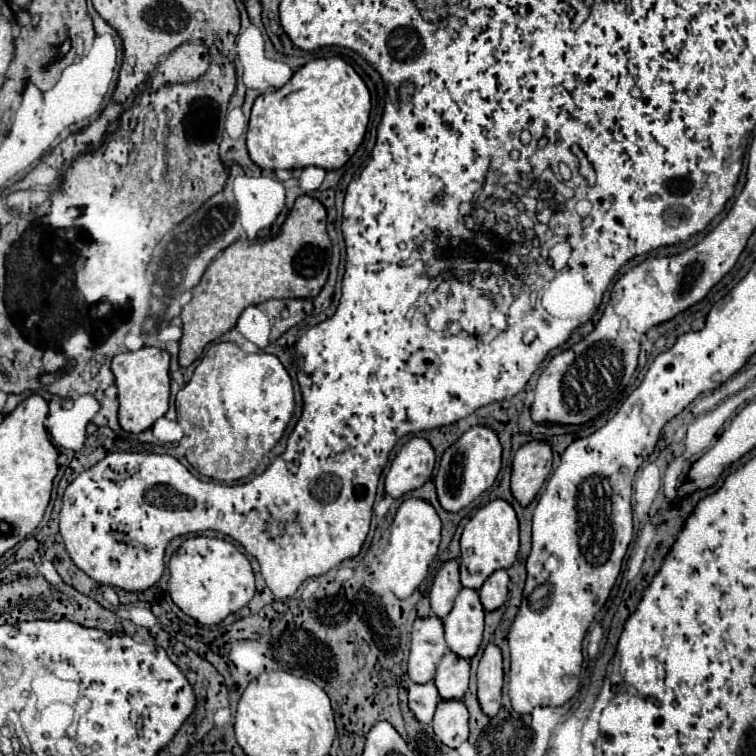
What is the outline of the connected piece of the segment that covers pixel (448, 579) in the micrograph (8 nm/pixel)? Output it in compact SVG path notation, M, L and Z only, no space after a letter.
M446 561L440 571L434 577L432 589L430 589L430 607L432 611L444 619L454 605L454 599L458 591L462 589L460 585L460 573L458 573L458 561Z

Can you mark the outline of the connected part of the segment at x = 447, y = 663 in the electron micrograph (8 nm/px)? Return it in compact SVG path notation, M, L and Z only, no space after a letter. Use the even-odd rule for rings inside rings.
M446 651L434 677L438 695L446 701L462 699L462 695L468 691L468 679L470 679L470 663L466 659L458 659L458 655L454 655L452 651Z

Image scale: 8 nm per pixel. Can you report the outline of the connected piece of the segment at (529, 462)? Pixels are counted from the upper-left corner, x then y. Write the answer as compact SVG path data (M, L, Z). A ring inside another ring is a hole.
M532 441L520 447L512 461L510 489L514 499L526 507L542 489L552 469L552 449L546 443Z

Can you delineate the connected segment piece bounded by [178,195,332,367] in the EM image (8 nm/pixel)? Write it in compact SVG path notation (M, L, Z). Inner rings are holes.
M300 195L296 199L274 239L240 239L226 247L222 255L208 265L200 283L192 289L190 303L182 307L182 337L178 355L180 367L192 365L208 343L228 333L246 307L268 299L316 297L328 279L330 251L332 243L326 233L326 209L310 195Z

